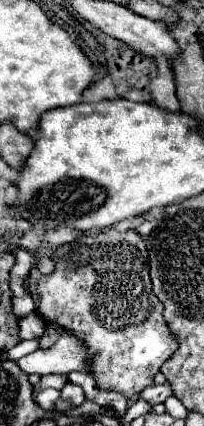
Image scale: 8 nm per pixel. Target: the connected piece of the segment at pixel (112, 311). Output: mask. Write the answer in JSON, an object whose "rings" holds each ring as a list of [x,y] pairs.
{"rings":[[[113,228],[93,230],[85,232],[75,242],[57,248],[51,258],[55,260],[55,272],[39,280],[37,312],[47,322],[53,320],[59,326],[71,330],[89,346],[91,372],[99,388],[115,390],[131,398],[133,394],[151,386],[153,376],[177,350],[177,340],[173,338],[163,320],[163,304],[151,290],[149,254],[143,236],[135,230],[127,232],[117,232]]]}

